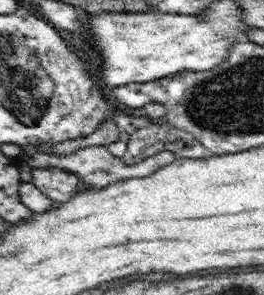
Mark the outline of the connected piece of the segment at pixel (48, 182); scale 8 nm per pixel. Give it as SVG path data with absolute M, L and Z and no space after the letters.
M54 167L31 170L33 183L54 202L64 202L78 190L78 176Z

